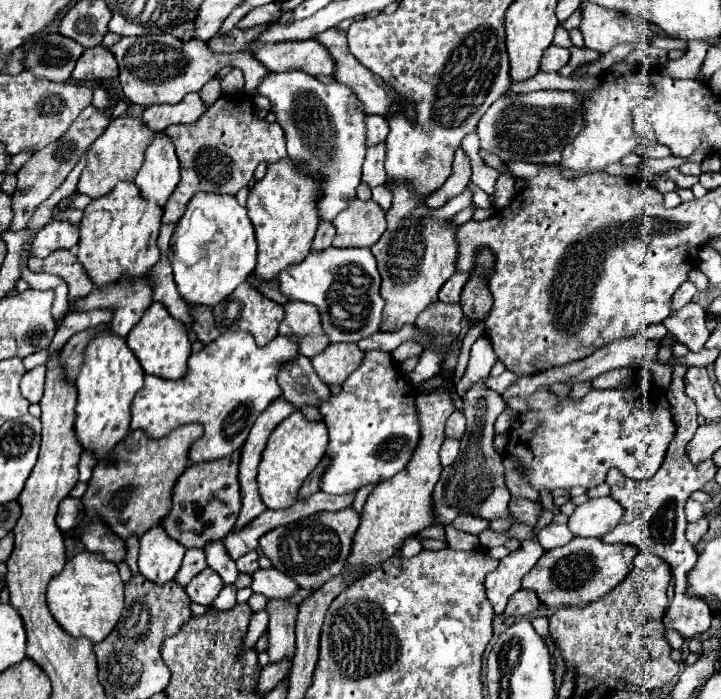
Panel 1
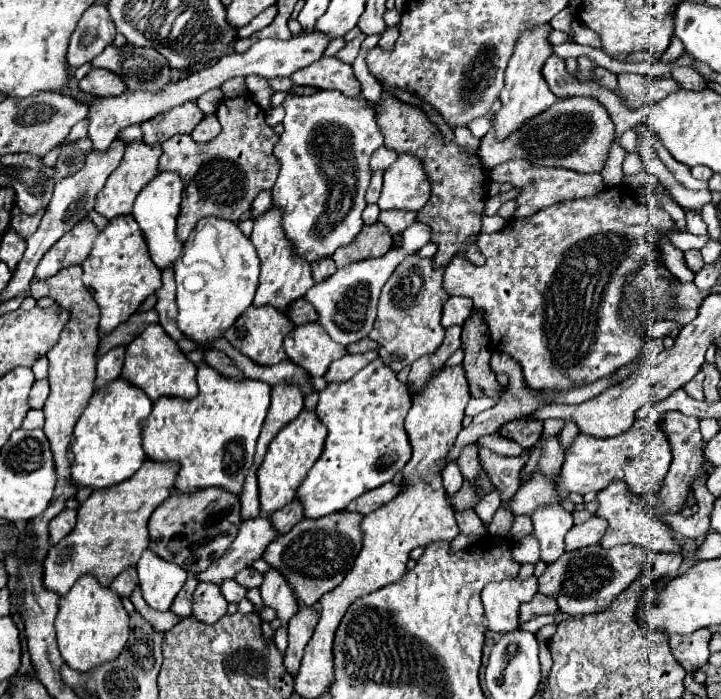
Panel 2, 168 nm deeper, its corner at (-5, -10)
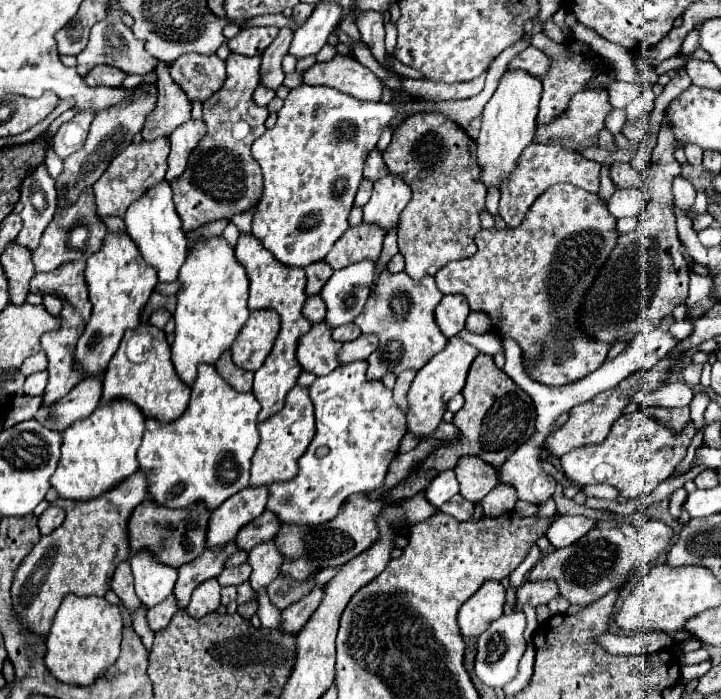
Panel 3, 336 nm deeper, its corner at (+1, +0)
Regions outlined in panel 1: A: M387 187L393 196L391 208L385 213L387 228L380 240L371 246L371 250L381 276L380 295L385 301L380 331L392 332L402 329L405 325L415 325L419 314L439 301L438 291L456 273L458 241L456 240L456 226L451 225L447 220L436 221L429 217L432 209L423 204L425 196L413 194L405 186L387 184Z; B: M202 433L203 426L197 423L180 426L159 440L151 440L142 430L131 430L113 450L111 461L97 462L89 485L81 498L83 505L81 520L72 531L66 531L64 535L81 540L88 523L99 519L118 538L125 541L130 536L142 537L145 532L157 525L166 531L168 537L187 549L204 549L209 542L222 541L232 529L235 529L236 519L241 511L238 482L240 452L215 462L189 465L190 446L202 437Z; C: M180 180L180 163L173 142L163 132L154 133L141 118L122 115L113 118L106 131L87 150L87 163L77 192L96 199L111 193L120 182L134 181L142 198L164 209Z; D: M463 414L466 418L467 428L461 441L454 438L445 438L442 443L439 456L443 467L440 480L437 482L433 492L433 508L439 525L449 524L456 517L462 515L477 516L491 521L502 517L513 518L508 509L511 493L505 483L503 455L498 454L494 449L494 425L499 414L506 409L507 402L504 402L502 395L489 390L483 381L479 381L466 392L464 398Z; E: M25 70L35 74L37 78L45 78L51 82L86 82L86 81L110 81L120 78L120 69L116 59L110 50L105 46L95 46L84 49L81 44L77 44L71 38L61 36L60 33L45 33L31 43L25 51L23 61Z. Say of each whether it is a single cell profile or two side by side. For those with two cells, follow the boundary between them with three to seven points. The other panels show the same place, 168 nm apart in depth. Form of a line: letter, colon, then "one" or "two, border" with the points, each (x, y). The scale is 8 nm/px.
A: one
B: two, border (189, 465), (173, 483), (170, 505), (168, 511), (161, 518), (160, 524)
C: two, border (156, 133), (144, 151), (143, 161), (134, 180)
D: two, border (460, 441), (455, 459), (450, 465), (443, 467)
E: two, border (85, 49), (73, 67), (70, 74), (71, 80)

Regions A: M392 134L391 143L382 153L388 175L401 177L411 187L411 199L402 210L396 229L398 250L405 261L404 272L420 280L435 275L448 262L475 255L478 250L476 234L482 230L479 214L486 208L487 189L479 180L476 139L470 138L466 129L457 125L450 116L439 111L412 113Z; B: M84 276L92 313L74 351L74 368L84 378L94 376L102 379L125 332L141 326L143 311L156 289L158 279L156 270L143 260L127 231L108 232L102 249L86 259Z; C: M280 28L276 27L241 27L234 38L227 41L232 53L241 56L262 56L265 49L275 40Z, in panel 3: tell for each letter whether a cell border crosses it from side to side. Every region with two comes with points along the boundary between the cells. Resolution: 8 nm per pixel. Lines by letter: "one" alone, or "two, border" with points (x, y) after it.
A: one
B: one
C: one

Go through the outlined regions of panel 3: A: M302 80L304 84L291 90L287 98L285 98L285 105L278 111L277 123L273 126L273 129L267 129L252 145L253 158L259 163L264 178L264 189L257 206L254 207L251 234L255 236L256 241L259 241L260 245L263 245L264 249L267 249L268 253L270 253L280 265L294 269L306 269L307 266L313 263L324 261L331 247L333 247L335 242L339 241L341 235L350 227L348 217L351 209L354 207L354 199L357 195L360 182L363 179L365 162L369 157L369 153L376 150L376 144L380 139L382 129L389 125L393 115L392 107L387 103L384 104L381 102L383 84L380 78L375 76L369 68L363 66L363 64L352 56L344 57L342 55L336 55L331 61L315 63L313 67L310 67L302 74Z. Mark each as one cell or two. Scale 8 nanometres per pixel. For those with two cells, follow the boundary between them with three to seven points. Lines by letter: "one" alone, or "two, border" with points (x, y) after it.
A: two, border (304, 84), (327, 85), (361, 100), (380, 101)

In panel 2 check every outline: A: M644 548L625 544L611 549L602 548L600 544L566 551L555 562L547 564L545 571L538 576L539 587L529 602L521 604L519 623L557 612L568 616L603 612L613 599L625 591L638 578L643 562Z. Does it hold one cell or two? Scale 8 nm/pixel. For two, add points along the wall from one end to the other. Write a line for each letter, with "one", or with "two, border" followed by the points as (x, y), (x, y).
A: two, border (537, 591), (549, 595), (556, 603), (558, 611)

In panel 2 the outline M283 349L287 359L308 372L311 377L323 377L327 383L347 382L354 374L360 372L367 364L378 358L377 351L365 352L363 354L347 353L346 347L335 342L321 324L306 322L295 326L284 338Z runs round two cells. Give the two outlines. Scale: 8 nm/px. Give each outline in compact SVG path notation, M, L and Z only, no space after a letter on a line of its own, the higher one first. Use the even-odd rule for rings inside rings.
M318 321L295 326L285 336L283 349L287 359L311 377L324 376L332 362L347 353L346 347L335 342Z
M377 351L365 352L363 354L346 353L343 357L334 360L326 370L323 378L327 383L347 382L354 374L360 372L367 364L378 358Z

